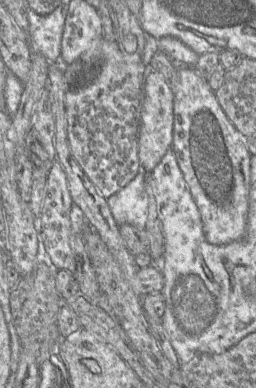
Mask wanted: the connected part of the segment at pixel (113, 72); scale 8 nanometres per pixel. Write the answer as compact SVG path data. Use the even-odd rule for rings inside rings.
M105 38L72 64L64 65L70 149L86 176L106 199L125 187L141 170L138 133L147 72L142 56L123 54L117 41Z

